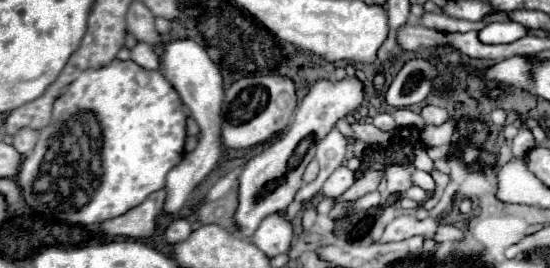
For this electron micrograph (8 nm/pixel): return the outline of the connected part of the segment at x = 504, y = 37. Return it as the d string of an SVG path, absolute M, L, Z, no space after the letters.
M491 22L477 32L483 44L511 44L529 34L529 28L519 22Z

